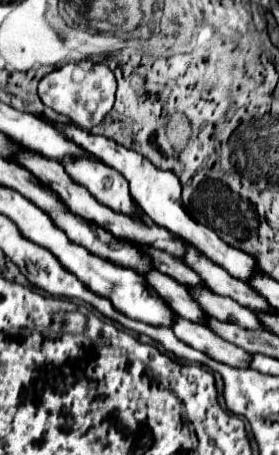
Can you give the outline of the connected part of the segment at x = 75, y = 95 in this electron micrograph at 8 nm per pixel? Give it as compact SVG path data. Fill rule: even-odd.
M92 61L66 63L40 81L38 93L48 107L66 115L72 123L80 125L82 129L92 129L94 125L102 123L102 119L106 117L106 113L110 113L114 105L116 79L114 73L100 63L92 63Z

